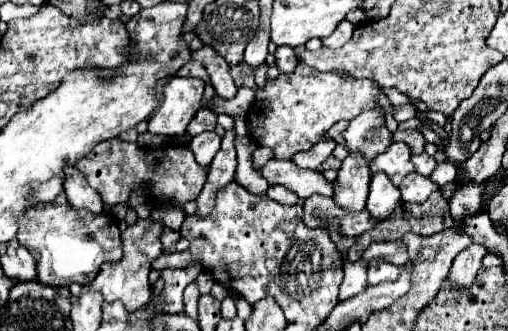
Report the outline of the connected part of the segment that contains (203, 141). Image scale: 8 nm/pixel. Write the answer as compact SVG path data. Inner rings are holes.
M203 131L191 139L189 149L195 153L199 165L209 165L215 153L219 151L219 145L221 145L221 137L215 131Z

